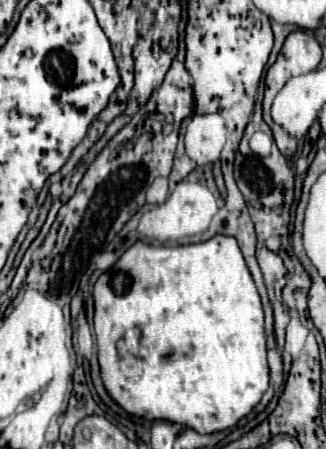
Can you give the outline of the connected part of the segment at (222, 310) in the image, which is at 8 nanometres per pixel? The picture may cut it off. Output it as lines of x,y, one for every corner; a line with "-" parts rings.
217,235
205,243
195,245
179,245
179,247
163,247
163,245
147,245
137,241
131,249
127,249
119,261
105,271
93,289
95,299
95,339
97,341
97,357
100,375
107,393
131,415
143,417
147,421
171,421
183,427
195,429
197,433
215,433
227,427
233,427
241,417
251,413
251,409
261,401
261,395
269,385
269,367
267,367
267,347
265,347
265,331
263,331
263,309
257,287
251,279
251,273
245,265
241,249
233,237

